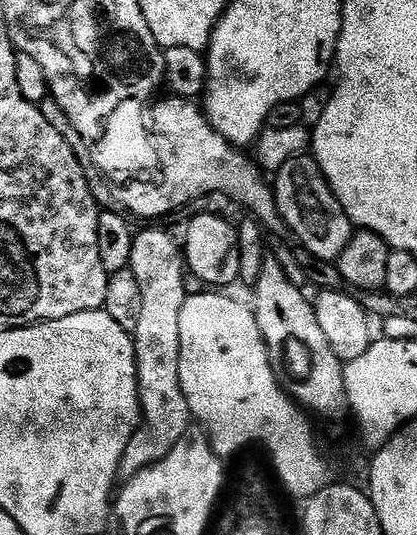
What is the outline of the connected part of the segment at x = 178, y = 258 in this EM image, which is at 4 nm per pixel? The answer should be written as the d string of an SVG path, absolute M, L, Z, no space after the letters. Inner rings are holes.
M139 229L135 234L130 271L141 283L141 320L133 331L135 338L135 358L137 359L137 379L139 380L139 412L141 420L133 439L129 439L129 447L125 447L125 455L121 455L119 477L126 479L135 477L149 466L163 461L173 447L192 428L193 418L189 399L185 399L185 391L181 387L181 307L187 301L185 293L185 253L179 245L163 229Z

